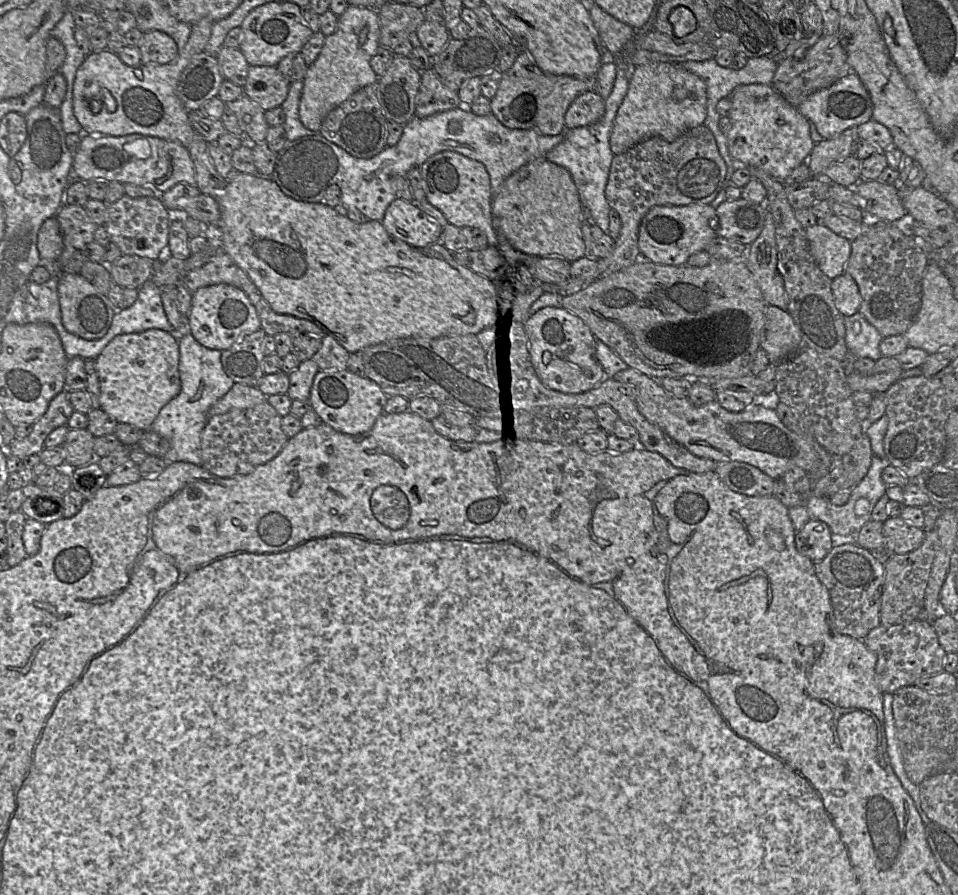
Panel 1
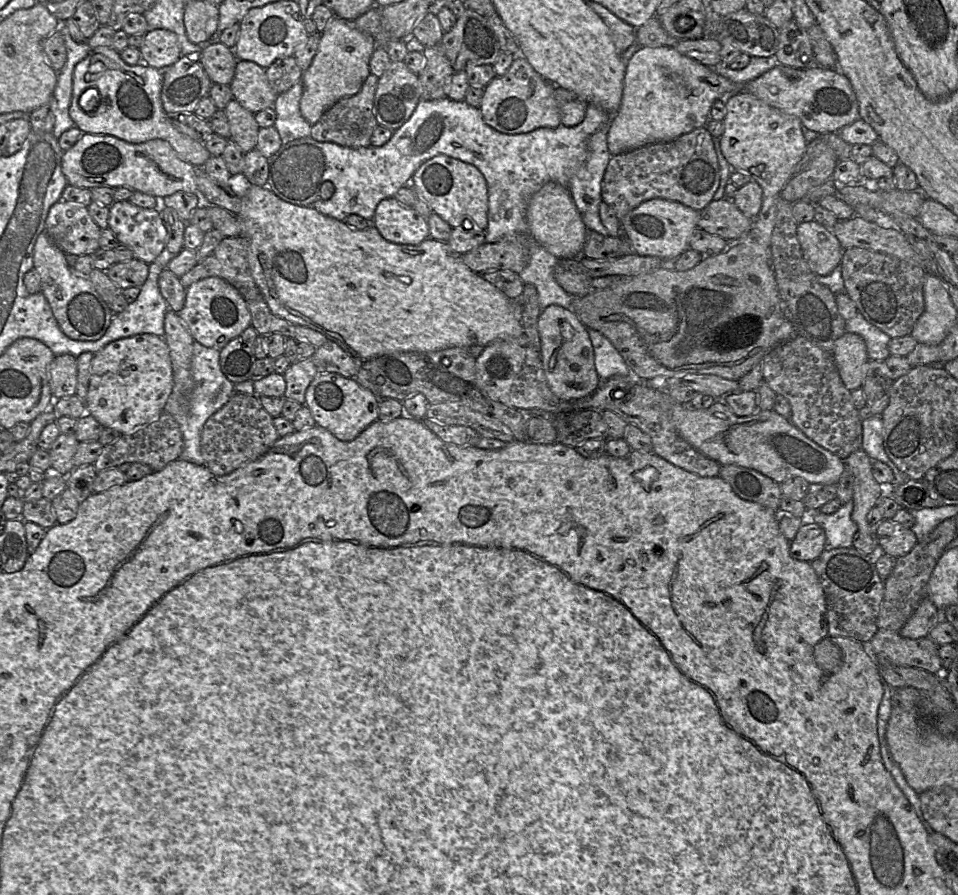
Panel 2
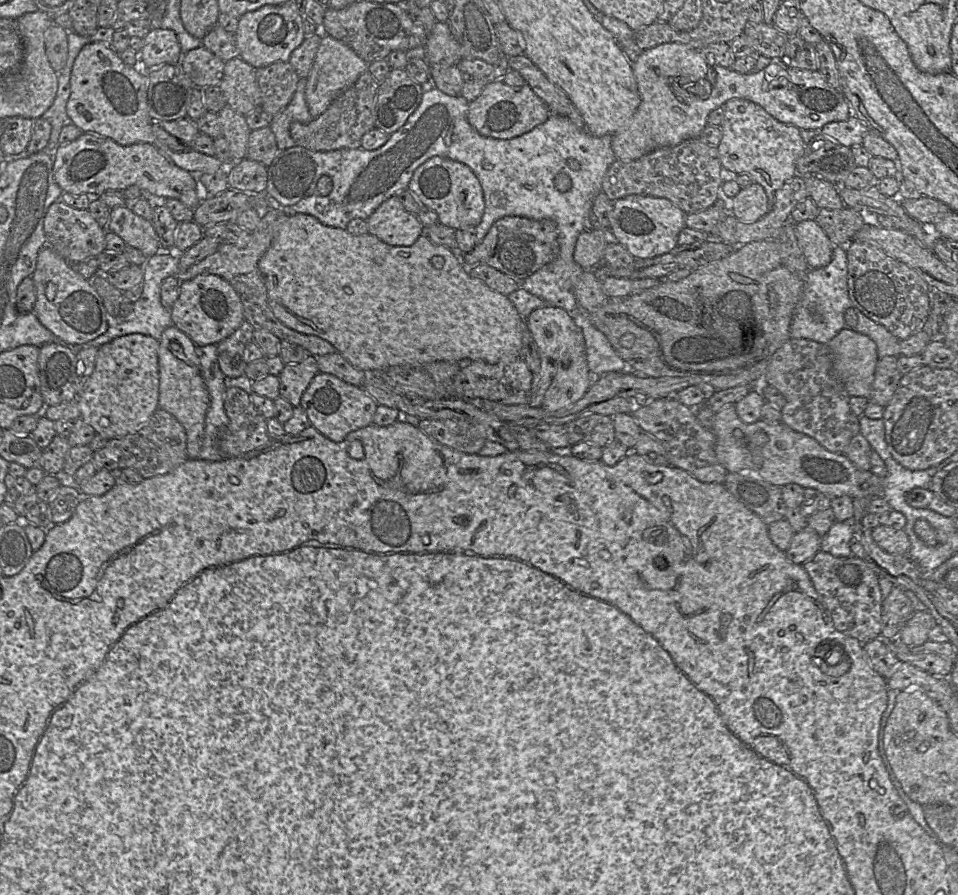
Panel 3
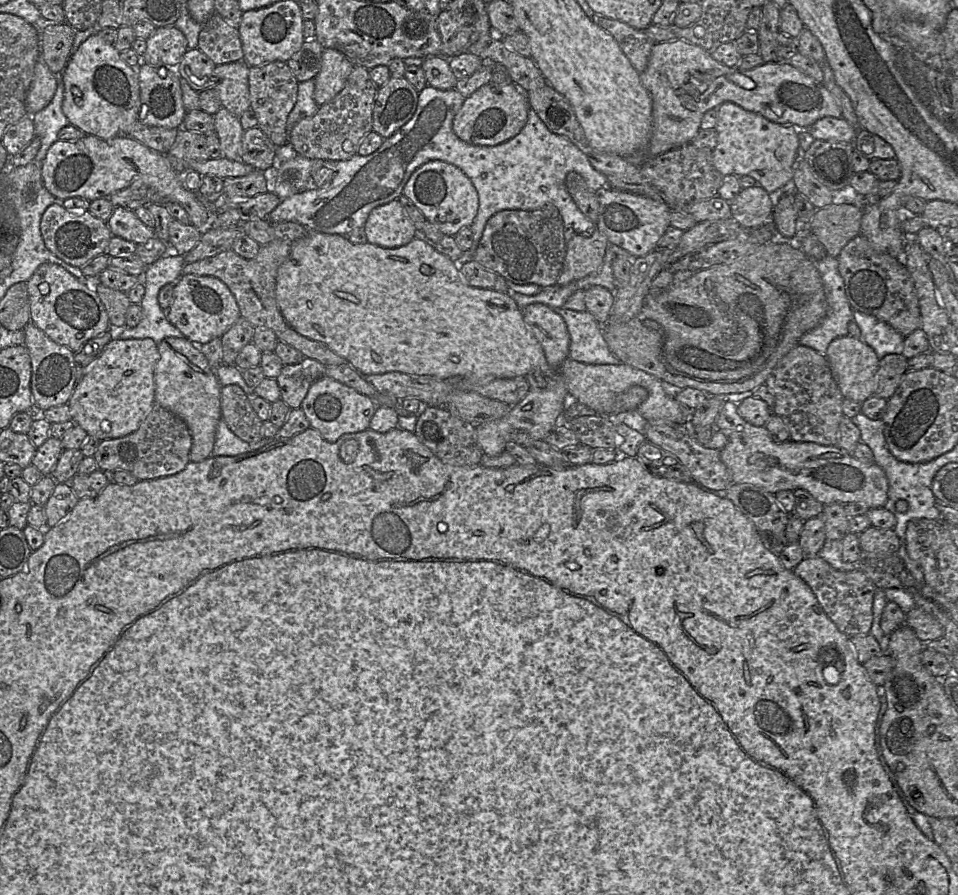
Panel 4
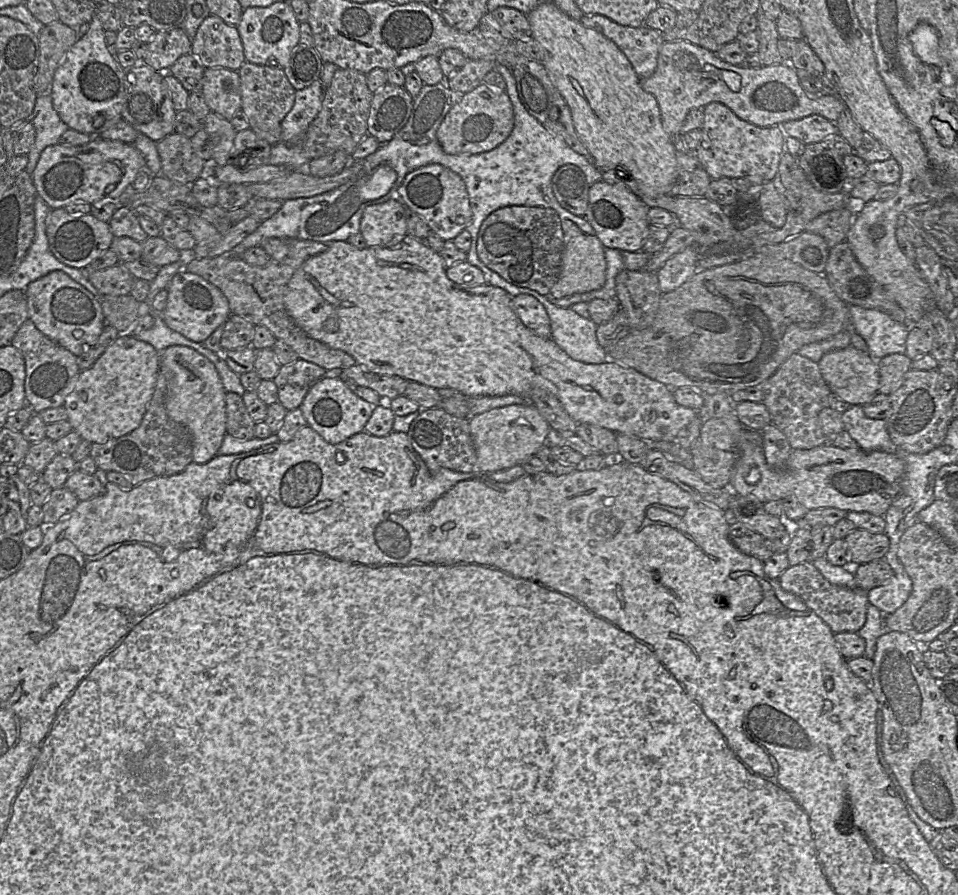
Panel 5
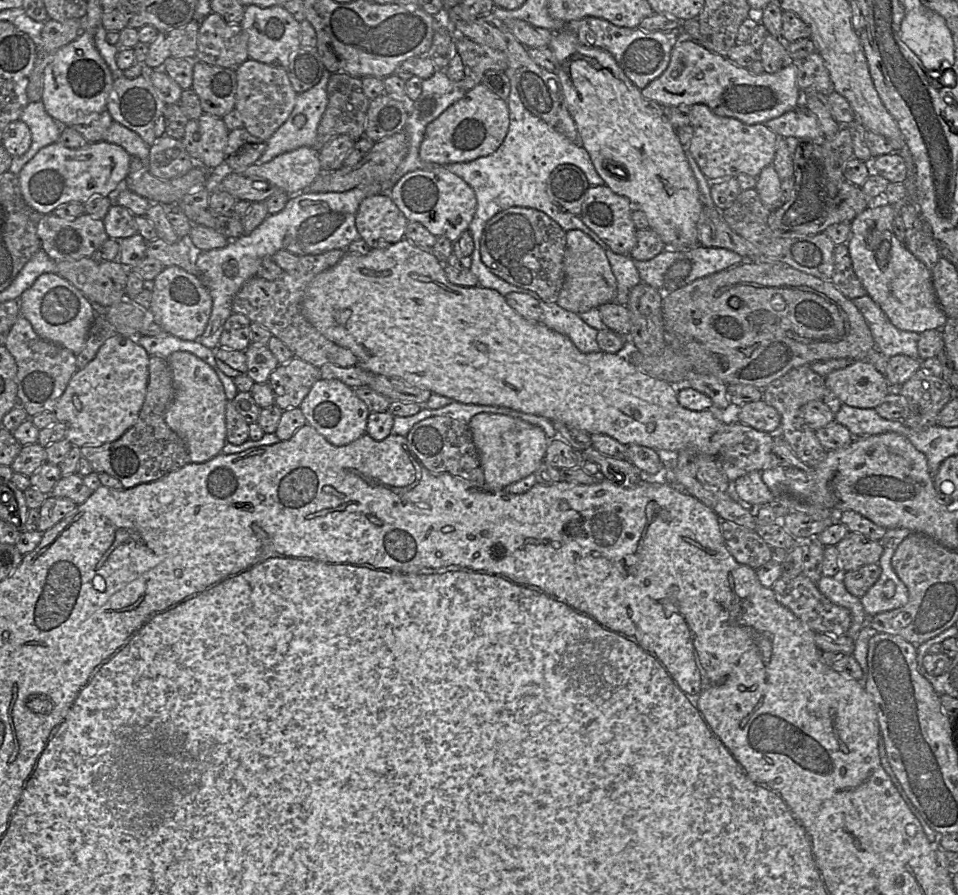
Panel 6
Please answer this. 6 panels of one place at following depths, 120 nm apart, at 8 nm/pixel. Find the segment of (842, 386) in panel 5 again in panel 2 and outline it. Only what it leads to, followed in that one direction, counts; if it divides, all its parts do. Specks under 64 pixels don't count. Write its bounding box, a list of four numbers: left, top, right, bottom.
[833,333,869,391]

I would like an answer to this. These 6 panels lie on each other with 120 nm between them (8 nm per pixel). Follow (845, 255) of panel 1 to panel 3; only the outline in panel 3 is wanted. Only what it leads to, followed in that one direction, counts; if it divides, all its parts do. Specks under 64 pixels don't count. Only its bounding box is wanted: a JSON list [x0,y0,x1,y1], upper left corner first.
[795,220,835,269]

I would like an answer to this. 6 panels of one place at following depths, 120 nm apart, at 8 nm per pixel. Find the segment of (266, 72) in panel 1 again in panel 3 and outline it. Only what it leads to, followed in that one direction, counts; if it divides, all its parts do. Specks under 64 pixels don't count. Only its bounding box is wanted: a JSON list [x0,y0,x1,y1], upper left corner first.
[219,57,261,116]

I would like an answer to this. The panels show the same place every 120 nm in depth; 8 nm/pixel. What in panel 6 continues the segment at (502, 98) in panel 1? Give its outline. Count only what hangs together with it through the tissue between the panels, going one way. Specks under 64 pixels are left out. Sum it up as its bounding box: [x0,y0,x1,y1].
[419,83,510,165]

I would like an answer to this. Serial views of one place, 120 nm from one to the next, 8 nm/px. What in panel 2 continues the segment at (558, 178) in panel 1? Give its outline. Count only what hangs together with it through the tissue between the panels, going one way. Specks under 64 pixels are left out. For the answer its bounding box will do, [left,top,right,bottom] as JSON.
[526,182,587,259]

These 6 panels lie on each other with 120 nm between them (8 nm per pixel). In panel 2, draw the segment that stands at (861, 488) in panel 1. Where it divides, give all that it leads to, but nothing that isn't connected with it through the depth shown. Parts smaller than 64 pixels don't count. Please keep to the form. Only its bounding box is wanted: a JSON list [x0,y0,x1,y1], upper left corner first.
[805,499,858,548]

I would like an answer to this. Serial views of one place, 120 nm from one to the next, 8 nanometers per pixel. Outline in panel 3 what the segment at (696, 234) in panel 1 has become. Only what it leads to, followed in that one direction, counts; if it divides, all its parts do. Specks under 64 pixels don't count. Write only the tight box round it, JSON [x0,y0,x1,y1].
[609,195,686,259]

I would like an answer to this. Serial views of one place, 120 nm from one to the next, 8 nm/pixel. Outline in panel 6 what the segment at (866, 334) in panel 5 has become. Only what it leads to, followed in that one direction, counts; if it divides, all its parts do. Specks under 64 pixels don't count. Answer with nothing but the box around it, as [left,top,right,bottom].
[852,295,919,359]

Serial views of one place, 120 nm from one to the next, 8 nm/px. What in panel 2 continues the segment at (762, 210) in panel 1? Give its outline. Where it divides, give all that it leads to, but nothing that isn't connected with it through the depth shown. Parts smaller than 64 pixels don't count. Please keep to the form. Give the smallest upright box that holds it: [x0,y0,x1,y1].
[698,200,753,240]

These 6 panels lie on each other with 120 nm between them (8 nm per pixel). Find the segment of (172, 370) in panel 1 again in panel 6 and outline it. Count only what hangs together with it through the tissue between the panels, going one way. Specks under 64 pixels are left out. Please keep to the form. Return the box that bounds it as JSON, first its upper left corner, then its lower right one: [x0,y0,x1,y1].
[55,335,150,445]

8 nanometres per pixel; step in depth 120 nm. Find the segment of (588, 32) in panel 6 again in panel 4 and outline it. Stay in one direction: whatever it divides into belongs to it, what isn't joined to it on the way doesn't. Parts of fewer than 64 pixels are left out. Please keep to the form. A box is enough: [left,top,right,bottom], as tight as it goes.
[592,13,654,72]

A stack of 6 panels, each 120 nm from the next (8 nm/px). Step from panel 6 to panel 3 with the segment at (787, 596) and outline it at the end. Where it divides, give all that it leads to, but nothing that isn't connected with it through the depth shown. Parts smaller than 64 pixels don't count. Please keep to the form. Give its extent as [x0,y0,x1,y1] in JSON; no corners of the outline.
[802,550,882,644]

